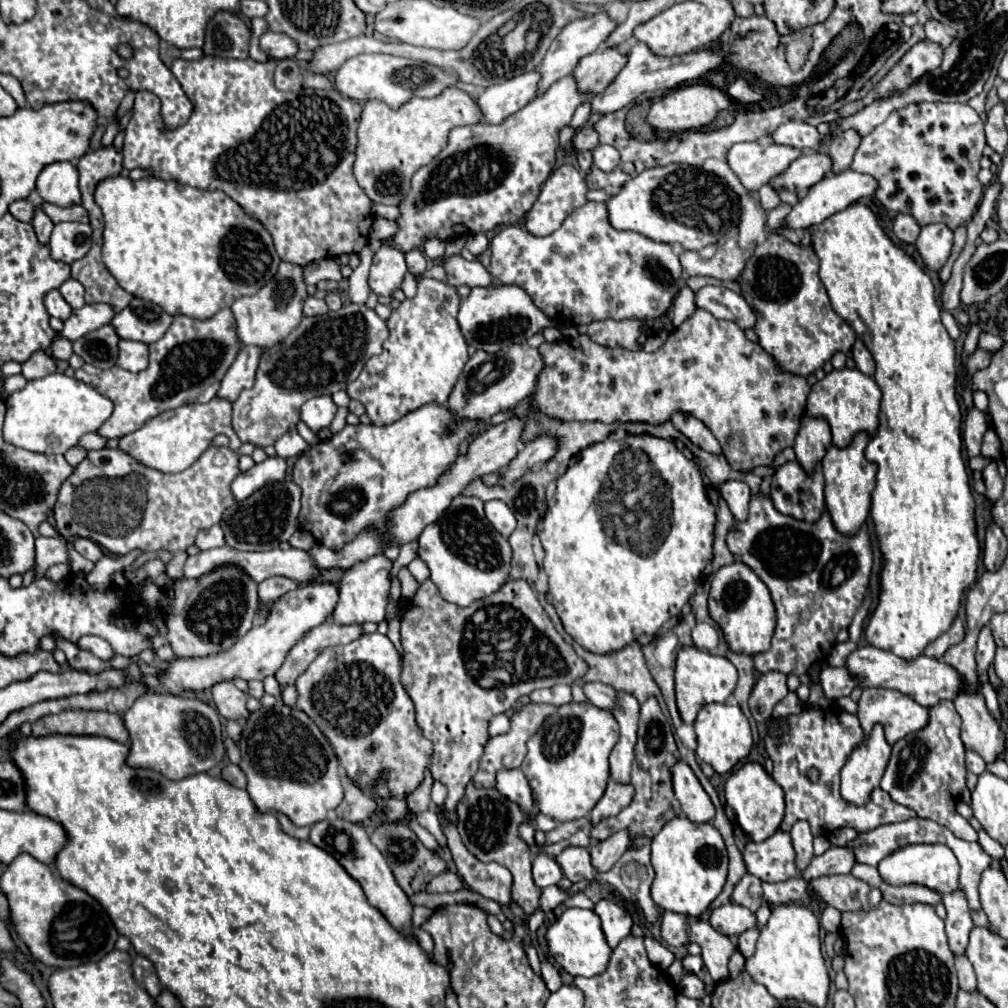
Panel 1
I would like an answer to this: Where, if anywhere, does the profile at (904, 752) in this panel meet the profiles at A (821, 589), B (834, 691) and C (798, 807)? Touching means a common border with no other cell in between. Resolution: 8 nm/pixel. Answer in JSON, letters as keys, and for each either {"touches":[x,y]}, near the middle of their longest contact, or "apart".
{"A":"apart","B":"apart","C":{"touches":[898,802]}}

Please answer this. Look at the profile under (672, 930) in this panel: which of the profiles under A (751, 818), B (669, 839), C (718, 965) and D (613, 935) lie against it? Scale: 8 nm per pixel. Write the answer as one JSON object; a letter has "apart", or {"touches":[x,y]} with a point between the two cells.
{"A":"apart","B":{"touches":[677,912]},"C":{"touches":[687,931]},"D":"apart"}

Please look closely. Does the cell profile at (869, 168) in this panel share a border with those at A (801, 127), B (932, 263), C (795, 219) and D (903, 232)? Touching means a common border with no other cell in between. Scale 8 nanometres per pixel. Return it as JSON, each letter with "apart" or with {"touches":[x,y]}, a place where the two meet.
{"A":"apart","B":{"touches":[939,222]},"C":{"touches":[867,174]},"D":{"touches":[911,216]}}

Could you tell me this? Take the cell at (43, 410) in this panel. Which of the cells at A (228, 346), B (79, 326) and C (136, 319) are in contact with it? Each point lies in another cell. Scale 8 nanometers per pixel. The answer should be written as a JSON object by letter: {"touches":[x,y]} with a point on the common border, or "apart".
{"A":{"touches":[99,394]},"B":"apart","C":"apart"}

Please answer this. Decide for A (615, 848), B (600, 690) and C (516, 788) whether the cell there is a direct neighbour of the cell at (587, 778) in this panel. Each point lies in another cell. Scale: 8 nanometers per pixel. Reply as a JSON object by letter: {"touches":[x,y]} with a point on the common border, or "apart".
{"A":"apart","B":{"touches":[598,706]},"C":{"touches":[531,787]}}

